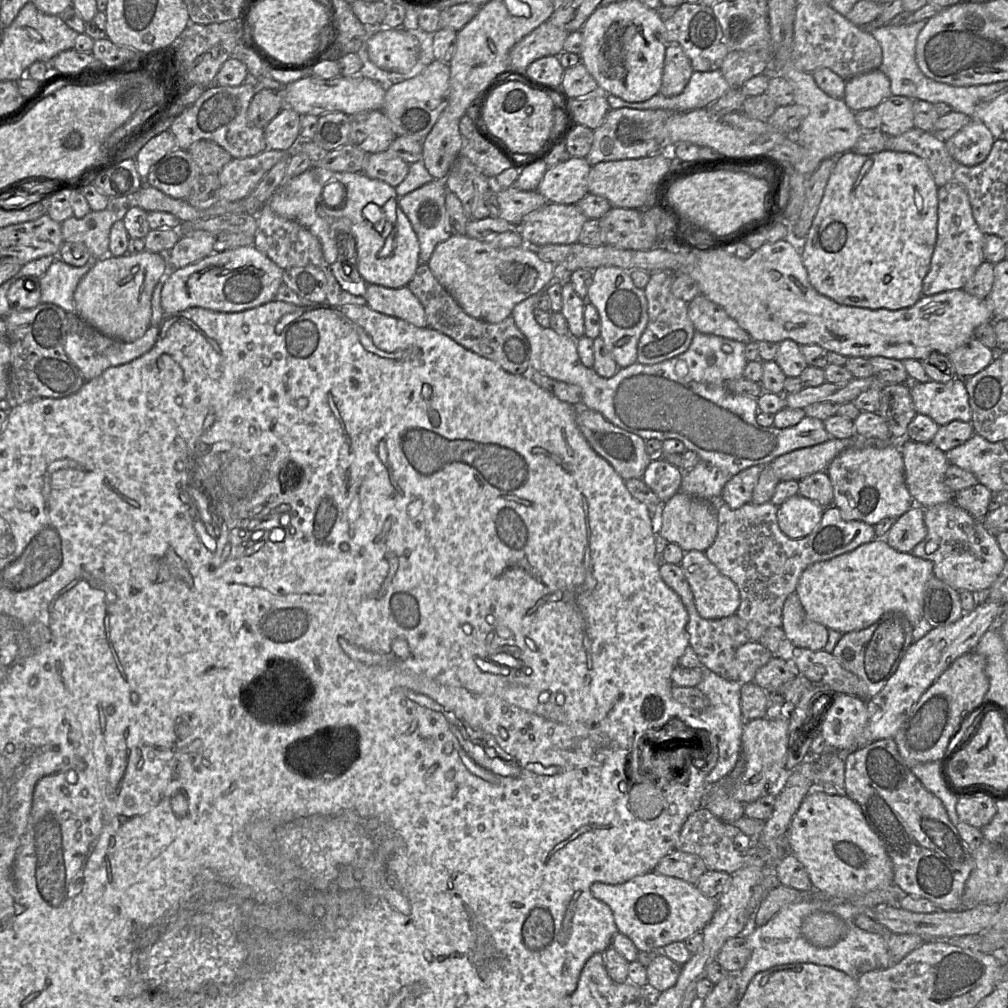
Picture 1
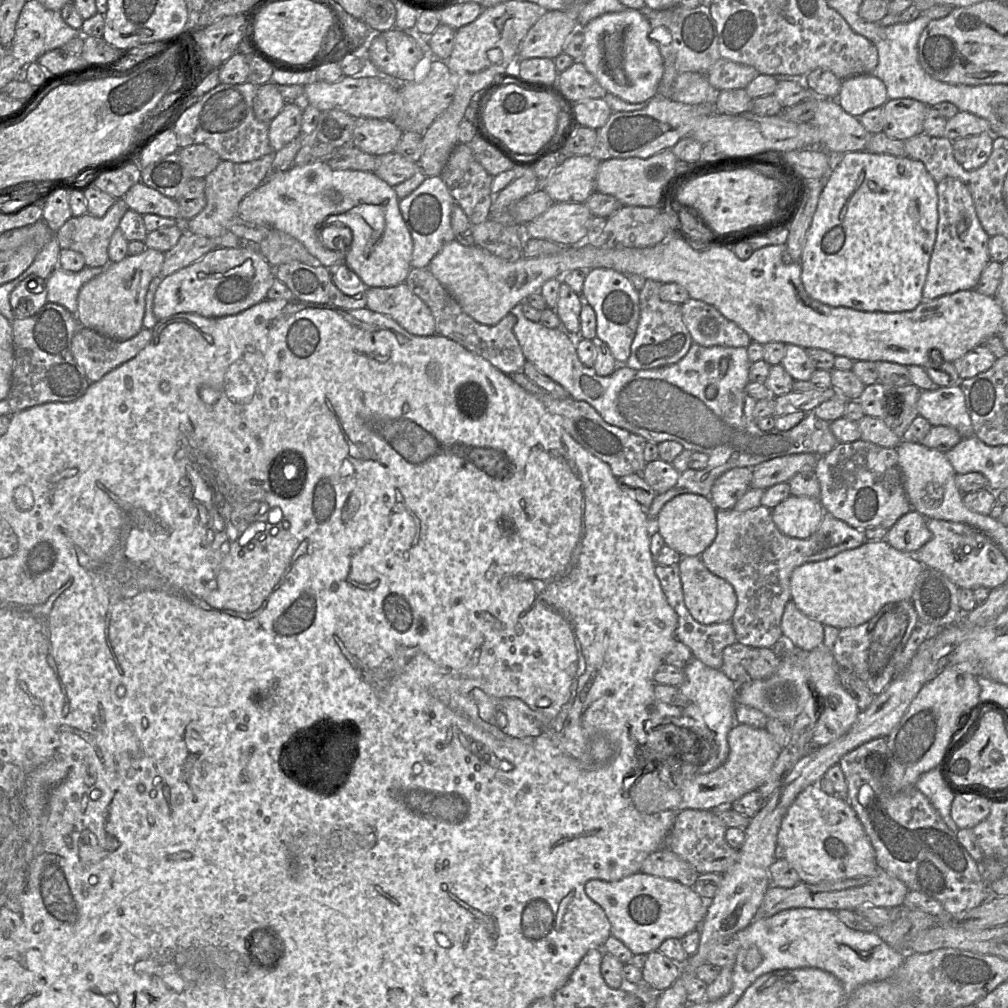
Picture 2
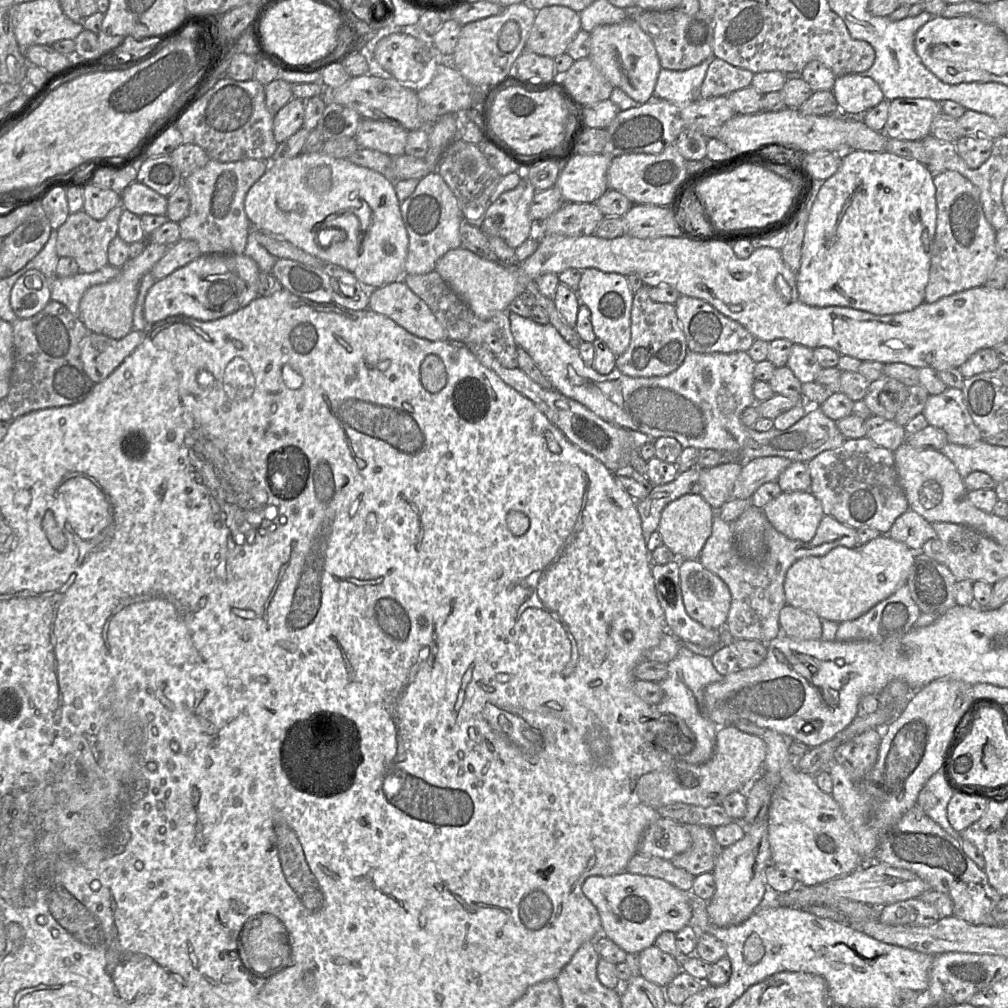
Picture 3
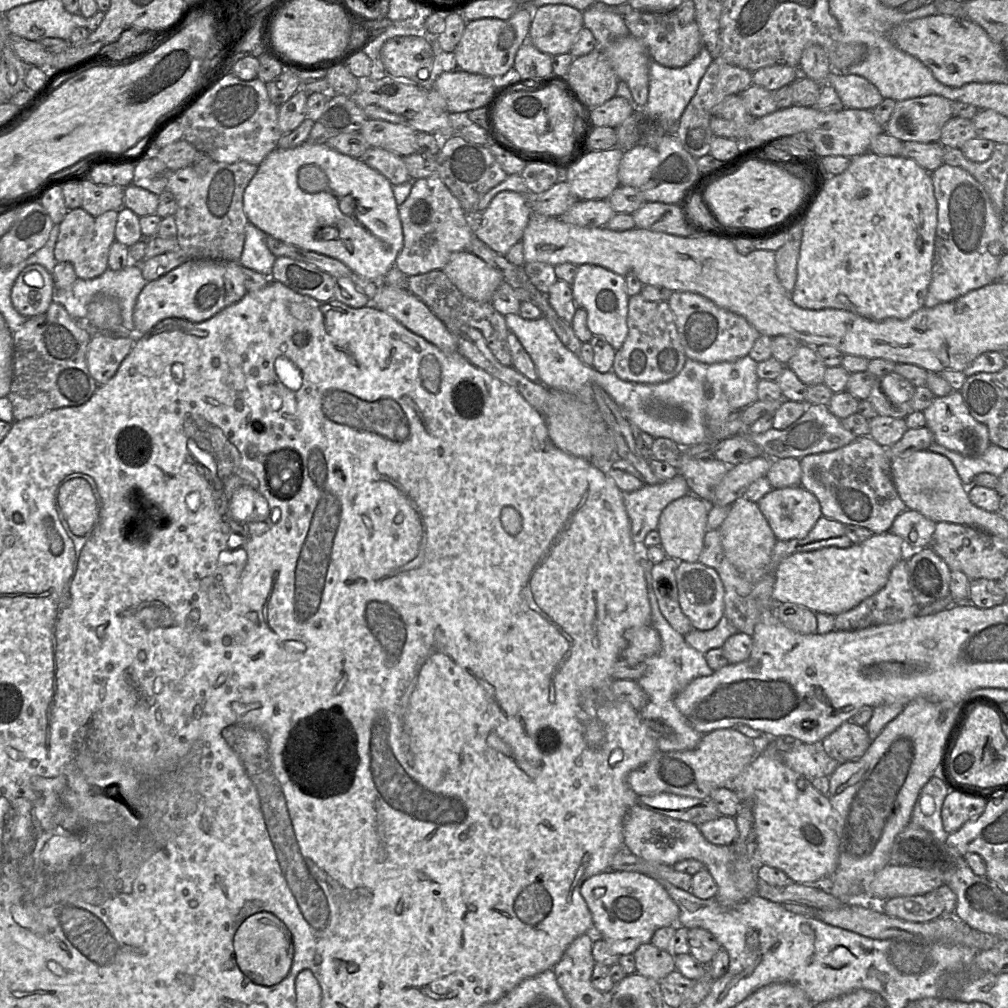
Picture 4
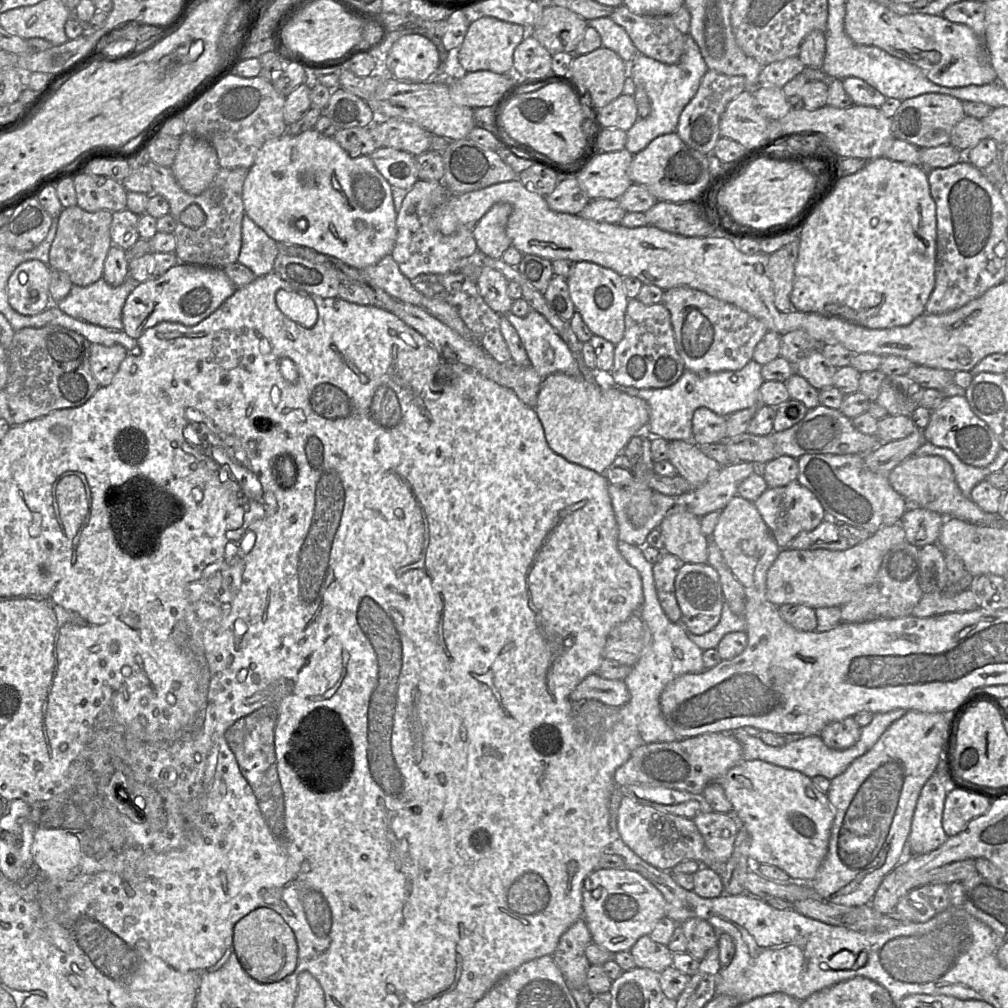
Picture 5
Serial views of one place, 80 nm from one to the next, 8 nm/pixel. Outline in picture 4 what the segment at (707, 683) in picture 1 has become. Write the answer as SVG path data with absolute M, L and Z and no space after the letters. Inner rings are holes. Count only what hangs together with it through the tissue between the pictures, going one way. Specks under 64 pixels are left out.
M642 548L639 550L639 553L641 566L645 571L648 598L651 606L650 625L658 631L661 638L661 650L658 654L644 660L647 667L646 672L637 680L637 683L649 698L647 705L639 712L644 719L662 722L669 728L668 735L664 735L657 740L657 745L661 751L693 750L699 744L703 734L697 732L689 724L676 707L675 698L695 678L710 676L714 671L708 666L704 654L688 645L684 636L674 630L662 615L652 585L651 569L653 564L644 556Z

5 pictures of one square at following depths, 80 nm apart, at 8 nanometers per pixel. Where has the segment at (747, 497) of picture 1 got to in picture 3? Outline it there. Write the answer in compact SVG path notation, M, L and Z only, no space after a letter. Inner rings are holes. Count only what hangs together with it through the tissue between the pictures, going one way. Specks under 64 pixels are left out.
M739 462L700 469L700 495L715 511L731 500L733 486L741 469Z

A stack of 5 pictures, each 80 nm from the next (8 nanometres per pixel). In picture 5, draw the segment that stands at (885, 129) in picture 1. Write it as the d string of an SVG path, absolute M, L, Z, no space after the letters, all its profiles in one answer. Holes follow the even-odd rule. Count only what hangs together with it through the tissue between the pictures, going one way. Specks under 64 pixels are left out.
M925 93L902 101L891 118L891 128L896 139L918 148L932 148L950 144L952 129L964 116L961 100L946 94Z

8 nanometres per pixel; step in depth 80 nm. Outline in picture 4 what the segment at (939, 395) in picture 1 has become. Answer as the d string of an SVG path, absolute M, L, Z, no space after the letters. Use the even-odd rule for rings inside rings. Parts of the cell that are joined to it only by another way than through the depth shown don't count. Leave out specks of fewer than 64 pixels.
M952 391L947 396L936 397L922 412L926 419L926 427L932 432L934 442L938 445L966 457L977 457L991 444L987 427L971 416L960 391Z

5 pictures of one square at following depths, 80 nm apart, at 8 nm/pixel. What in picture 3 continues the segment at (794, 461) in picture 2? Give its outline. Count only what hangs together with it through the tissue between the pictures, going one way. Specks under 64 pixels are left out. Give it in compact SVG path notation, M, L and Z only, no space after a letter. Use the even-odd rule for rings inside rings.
M779 456L755 458L745 464L737 477L731 499L750 499L763 484L777 481L780 474L793 461Z

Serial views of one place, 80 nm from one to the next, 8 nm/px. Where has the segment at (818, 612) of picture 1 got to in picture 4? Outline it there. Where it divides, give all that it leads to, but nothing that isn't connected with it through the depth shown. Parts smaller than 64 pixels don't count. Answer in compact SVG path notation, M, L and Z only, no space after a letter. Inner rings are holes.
M890 531L873 534L865 541L848 548L831 546L795 553L784 558L774 569L772 597L775 604L795 603L815 613L836 616L882 589L892 568L906 558L907 554L905 541Z

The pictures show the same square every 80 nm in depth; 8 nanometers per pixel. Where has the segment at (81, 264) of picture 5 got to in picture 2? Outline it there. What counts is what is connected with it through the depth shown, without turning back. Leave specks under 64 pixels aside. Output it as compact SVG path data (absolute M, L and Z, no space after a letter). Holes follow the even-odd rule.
M118 198L101 218L87 212L72 216L56 233L60 249L81 253L87 267L105 268L109 264L108 246L112 235L128 209L123 198Z

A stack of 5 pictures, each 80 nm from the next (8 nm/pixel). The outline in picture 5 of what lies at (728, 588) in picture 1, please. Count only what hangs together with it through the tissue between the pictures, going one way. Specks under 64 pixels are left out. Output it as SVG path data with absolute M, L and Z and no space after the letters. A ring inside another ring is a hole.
M682 564L675 579L675 595L682 613L681 624L688 633L702 635L718 624L724 596L719 574L709 564Z

